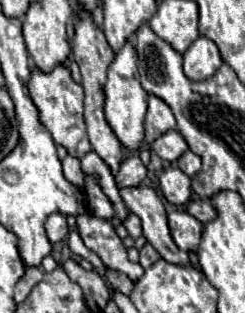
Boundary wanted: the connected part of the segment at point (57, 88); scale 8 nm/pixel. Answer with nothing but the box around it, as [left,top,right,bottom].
[27,65,91,157]

